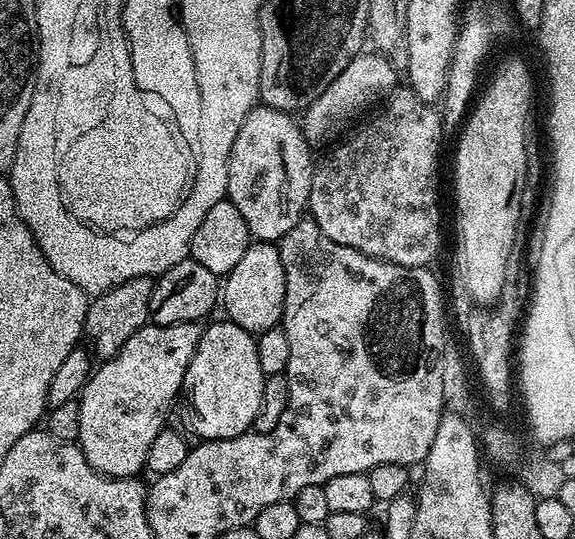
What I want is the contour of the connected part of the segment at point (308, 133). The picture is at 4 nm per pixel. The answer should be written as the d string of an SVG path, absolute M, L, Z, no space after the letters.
M360 53L351 59L349 65L345 65L345 69L341 69L338 77L325 89L325 93L321 93L321 97L317 97L317 101L313 101L313 105L309 105L307 110L302 112L301 126L308 143L318 145L333 138L338 131L345 130L354 119L362 120L374 103L382 104L391 92L396 90L395 67L387 60L388 56L383 53L367 54Z

